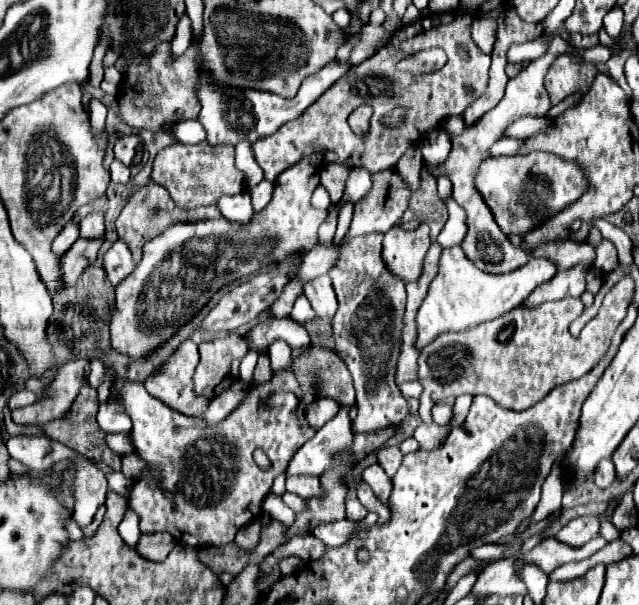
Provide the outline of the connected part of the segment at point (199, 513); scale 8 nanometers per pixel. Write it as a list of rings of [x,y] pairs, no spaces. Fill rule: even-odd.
[[[288,368],[282,372],[284,376],[284,390],[282,396],[258,396],[256,404],[240,404],[222,424],[208,424],[204,418],[186,416],[170,406],[166,406],[162,400],[150,396],[142,382],[118,378],[110,390],[110,398],[120,402],[126,410],[126,414],[132,420],[132,444],[136,454],[146,462],[146,466],[158,466],[164,470],[164,478],[160,482],[152,480],[152,476],[142,474],[140,480],[134,482],[130,490],[130,508],[140,516],[140,530],[144,534],[152,532],[168,532],[176,538],[176,542],[184,546],[198,548],[200,544],[216,544],[220,542],[232,542],[240,526],[248,524],[252,518],[256,518],[262,510],[260,504],[264,496],[272,488],[272,480],[288,466],[292,454],[310,440],[316,430],[308,426],[304,420],[304,412],[308,412],[312,400],[316,398],[316,392],[302,392],[292,370]],[[174,426],[180,426],[180,432],[174,434]],[[256,448],[262,448],[268,458],[272,460],[272,470],[264,472],[256,466],[252,460],[252,452]]]

